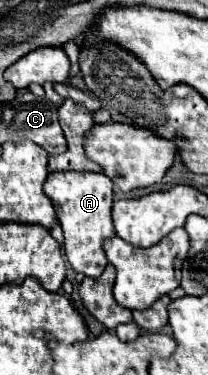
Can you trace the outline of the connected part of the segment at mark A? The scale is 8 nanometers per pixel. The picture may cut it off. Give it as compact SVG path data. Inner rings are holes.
M50 172L44 182L44 192L52 200L56 216L64 232L64 250L72 268L84 276L98 278L108 264L102 242L116 236L110 210L114 202L112 182L102 172Z

